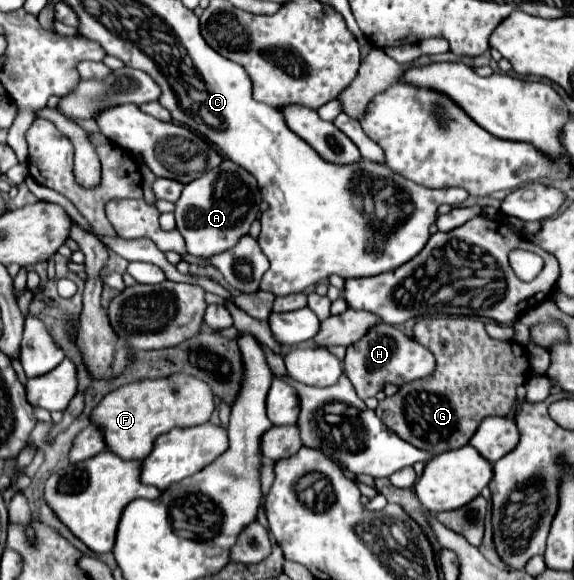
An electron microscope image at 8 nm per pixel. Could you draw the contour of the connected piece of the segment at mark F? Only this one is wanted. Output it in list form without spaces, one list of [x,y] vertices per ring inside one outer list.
[[[171,374],[167,378],[141,380],[133,384],[125,384],[113,392],[109,392],[97,410],[93,410],[93,424],[101,424],[105,444],[117,456],[125,460],[145,460],[157,436],[169,432],[171,428],[189,428],[197,424],[209,422],[215,410],[213,392],[209,384],[189,374]]]

